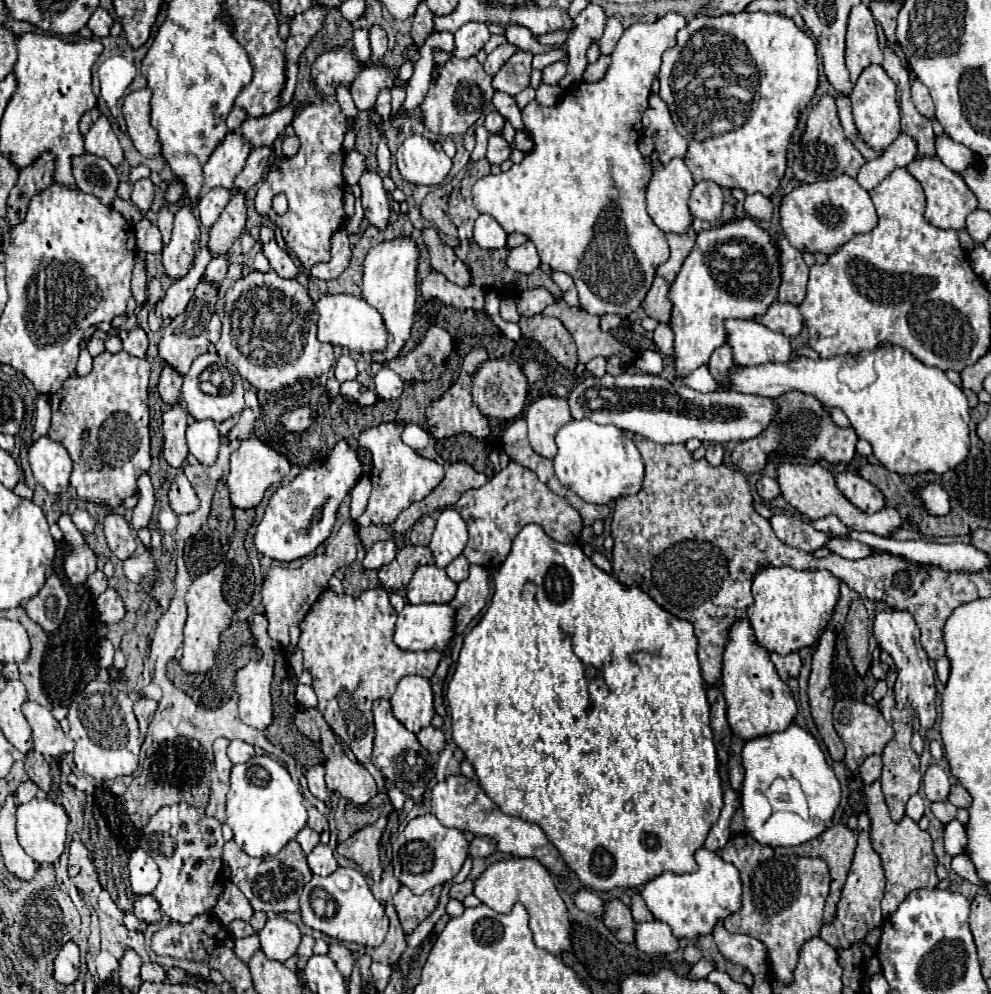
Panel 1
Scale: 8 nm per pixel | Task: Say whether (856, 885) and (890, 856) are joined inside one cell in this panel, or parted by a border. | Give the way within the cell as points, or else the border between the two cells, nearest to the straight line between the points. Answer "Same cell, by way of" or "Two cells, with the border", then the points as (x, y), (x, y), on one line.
Two cells, with the border (866, 812), (869, 815), (869, 820), (871, 820), (871, 842), (875, 852), (881, 857), (886, 876), (885, 895), (880, 903), (884, 917)

